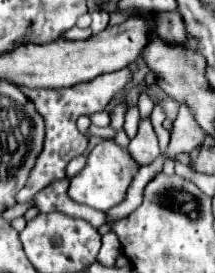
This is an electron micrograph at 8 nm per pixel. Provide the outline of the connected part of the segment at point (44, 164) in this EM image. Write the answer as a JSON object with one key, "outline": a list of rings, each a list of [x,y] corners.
{"outline":[[[119,69],[119,71],[99,75],[99,77],[89,82],[79,83],[79,85],[73,85],[73,87],[65,87],[65,89],[21,89],[35,103],[37,111],[43,115],[47,135],[45,135],[45,147],[43,147],[41,155],[37,157],[35,169],[31,171],[27,185],[17,193],[19,203],[29,201],[33,195],[43,191],[49,183],[59,181],[59,179],[65,177],[67,163],[71,159],[83,155],[85,149],[87,149],[87,139],[75,127],[77,117],[103,111],[107,107],[107,103],[125,89],[129,79],[131,79],[131,71],[129,69]]]}

